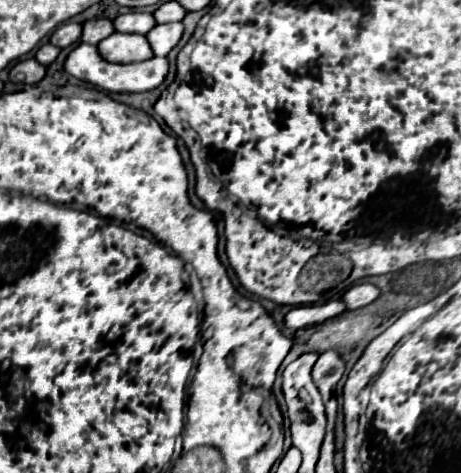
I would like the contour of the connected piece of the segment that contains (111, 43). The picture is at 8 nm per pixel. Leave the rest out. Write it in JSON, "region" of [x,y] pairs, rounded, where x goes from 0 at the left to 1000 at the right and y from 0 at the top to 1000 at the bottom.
{"region":[[[247,68],[247,76],[234,76],[213,93],[213,106],[221,123],[252,135],[282,135],[282,131],[308,131],[334,118],[321,80],[308,72],[265,72]]]}

